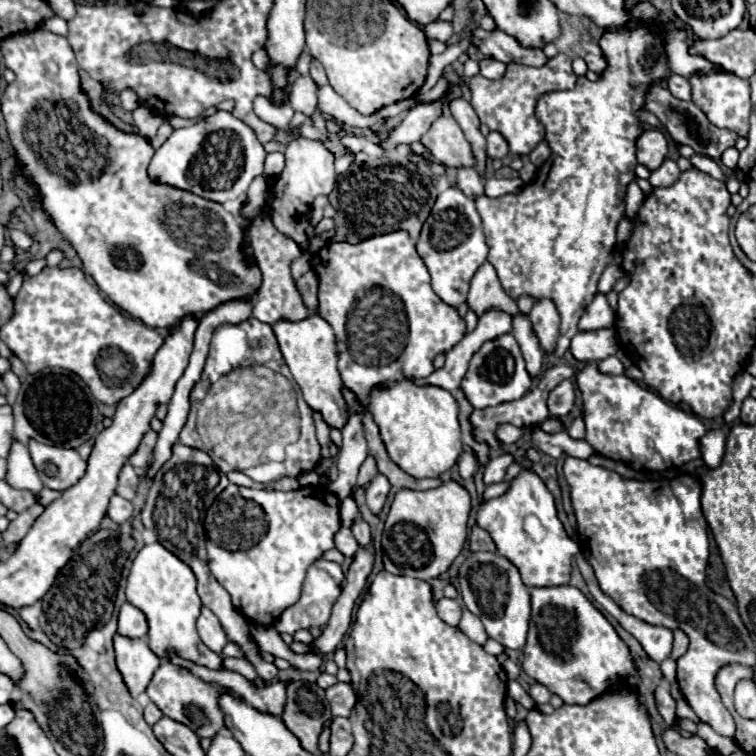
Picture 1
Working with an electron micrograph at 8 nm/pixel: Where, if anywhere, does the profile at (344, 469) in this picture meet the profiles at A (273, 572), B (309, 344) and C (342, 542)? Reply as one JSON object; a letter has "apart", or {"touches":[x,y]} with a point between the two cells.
{"A":{"touches":[331,493]},"B":{"touches":[347,421]},"C":"apart"}

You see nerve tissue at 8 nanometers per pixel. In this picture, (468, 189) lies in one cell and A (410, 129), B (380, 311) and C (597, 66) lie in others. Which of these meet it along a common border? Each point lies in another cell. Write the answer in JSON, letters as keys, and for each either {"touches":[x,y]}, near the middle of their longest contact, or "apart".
{"A":"apart","B":"apart","C":"apart"}

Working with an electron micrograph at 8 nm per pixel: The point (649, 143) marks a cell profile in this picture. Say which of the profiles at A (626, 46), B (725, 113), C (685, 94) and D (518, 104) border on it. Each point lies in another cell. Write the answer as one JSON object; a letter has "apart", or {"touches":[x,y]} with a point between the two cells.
{"A":{"touches":[636,145]},"B":"apart","C":"apart","D":"apart"}

